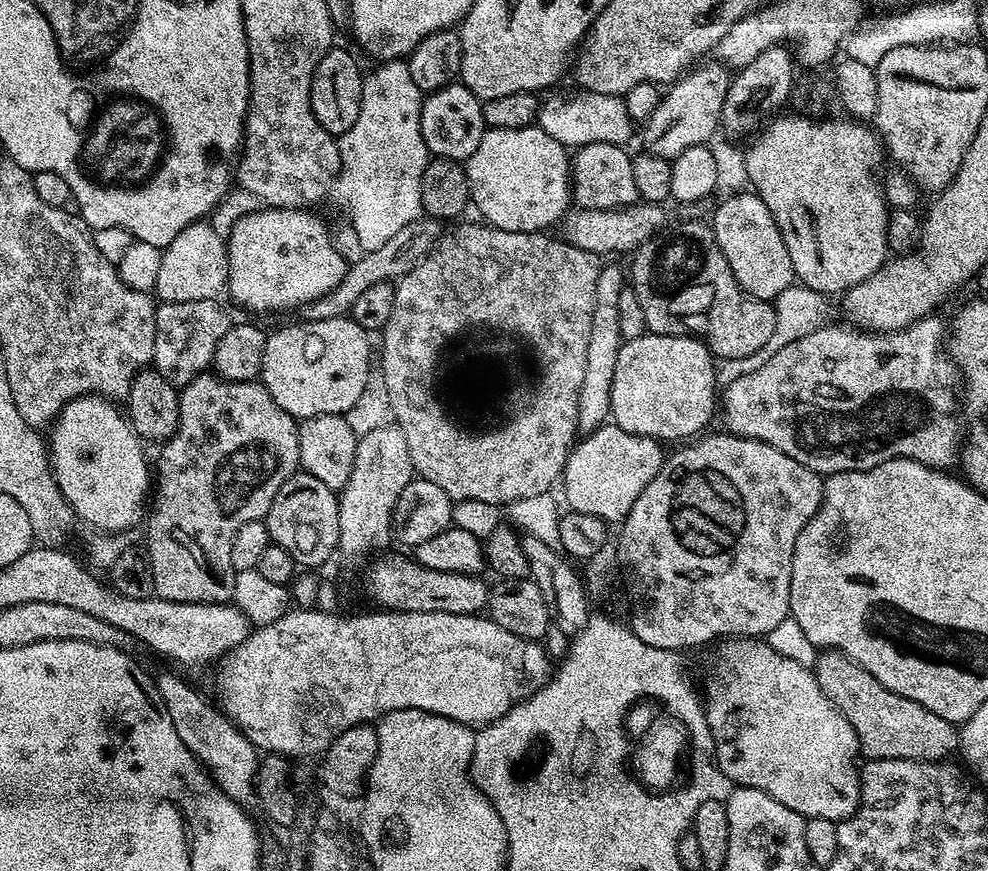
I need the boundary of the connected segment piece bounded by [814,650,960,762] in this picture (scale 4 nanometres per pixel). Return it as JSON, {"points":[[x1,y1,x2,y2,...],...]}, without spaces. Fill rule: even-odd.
{"points":[[824,650,816,657,814,665,816,681,822,686,822,694,854,726,854,734,860,743,860,755,865,761,886,758,910,758,911,760,947,761,951,752,960,747,957,725,946,718,938,718,926,706,886,690,870,670,858,666,846,654,835,650]]}

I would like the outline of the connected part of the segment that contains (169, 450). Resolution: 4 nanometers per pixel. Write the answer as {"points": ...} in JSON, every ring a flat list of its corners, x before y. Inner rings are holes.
{"points":[[201,374,195,377,184,388,179,389,180,394,180,425,178,430,163,445,160,452,161,462,154,466,154,499,151,501,152,512,147,517,148,520,148,541,146,547,150,554,150,562,154,566,154,586,156,595,162,600,173,600,174,602,190,602,191,604,227,604,233,599,235,594,236,567,234,562,230,562,230,550,234,546,234,536,246,522,264,520,268,515,270,506,274,502,274,494,300,468,300,450,298,448,298,434,300,424,296,417,286,414,274,398,264,389,264,385,256,380,238,382,237,380,224,380,215,374],[167,464,175,464,175,470,168,470]]}

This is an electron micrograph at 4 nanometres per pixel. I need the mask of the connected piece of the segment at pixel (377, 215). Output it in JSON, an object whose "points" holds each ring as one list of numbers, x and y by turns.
{"points":[[388,60,376,67,378,68,374,72,369,71,365,75,358,121,337,141,340,150,340,170,335,185,348,206,354,234,360,250,364,252,373,252,394,238,410,222,421,219,422,178,430,159,421,130,424,94,415,85,407,61]]}

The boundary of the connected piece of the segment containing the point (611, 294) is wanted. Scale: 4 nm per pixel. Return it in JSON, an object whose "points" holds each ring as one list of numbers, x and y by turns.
{"points":[[605,263,598,274,598,290,594,294,594,319,590,321,590,346,586,346,586,378,578,396,578,428,589,434,603,428,612,410,614,366,618,366,618,350,624,345,622,322,618,318,618,298,626,291,626,272,616,264]]}

